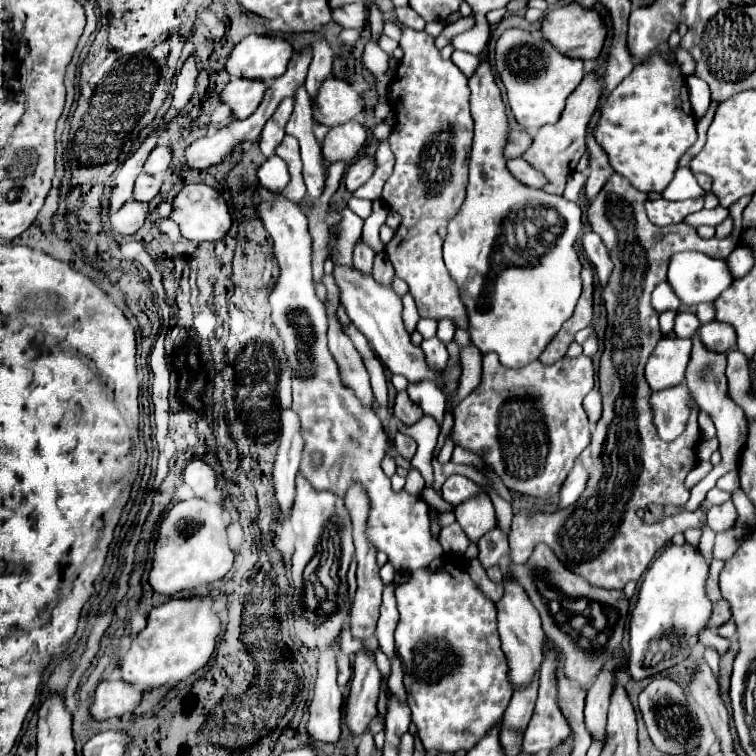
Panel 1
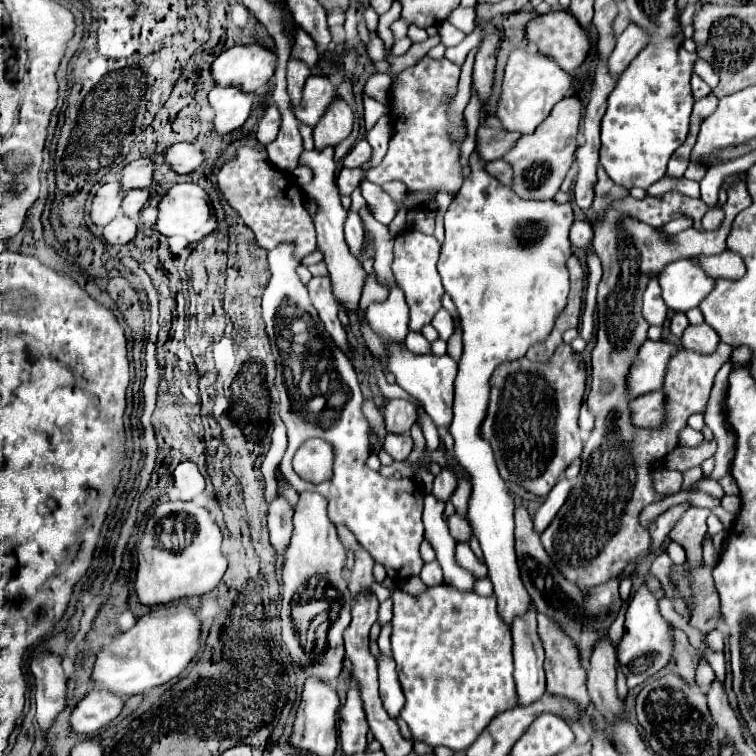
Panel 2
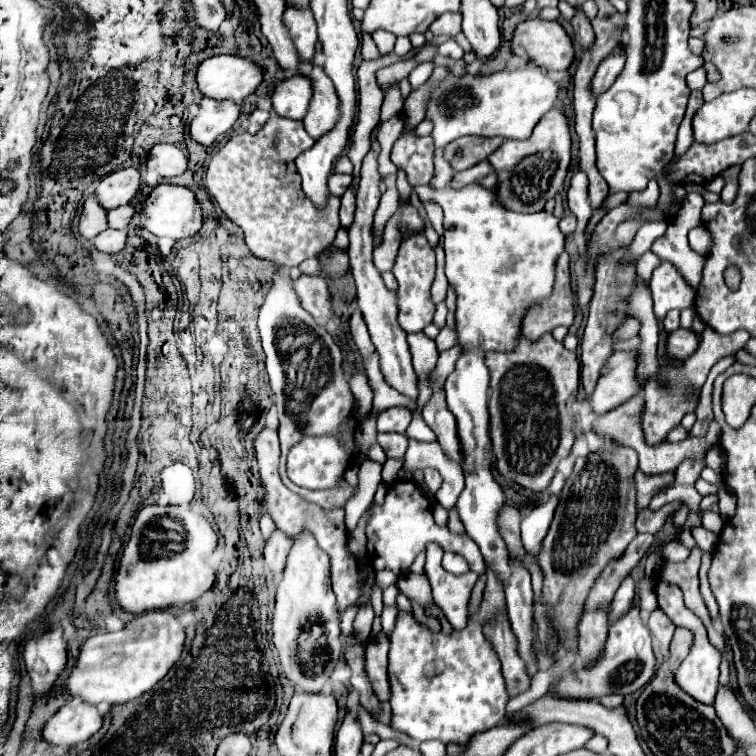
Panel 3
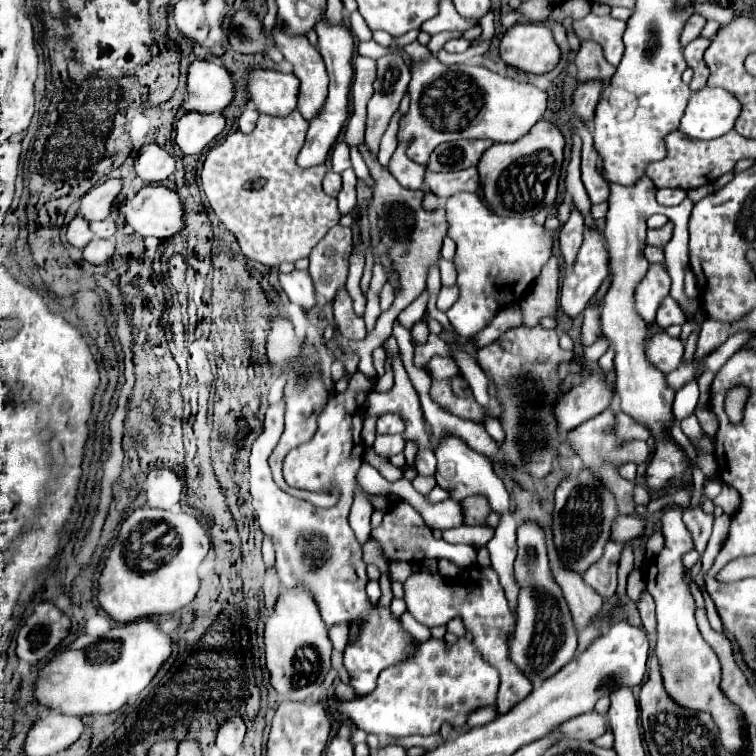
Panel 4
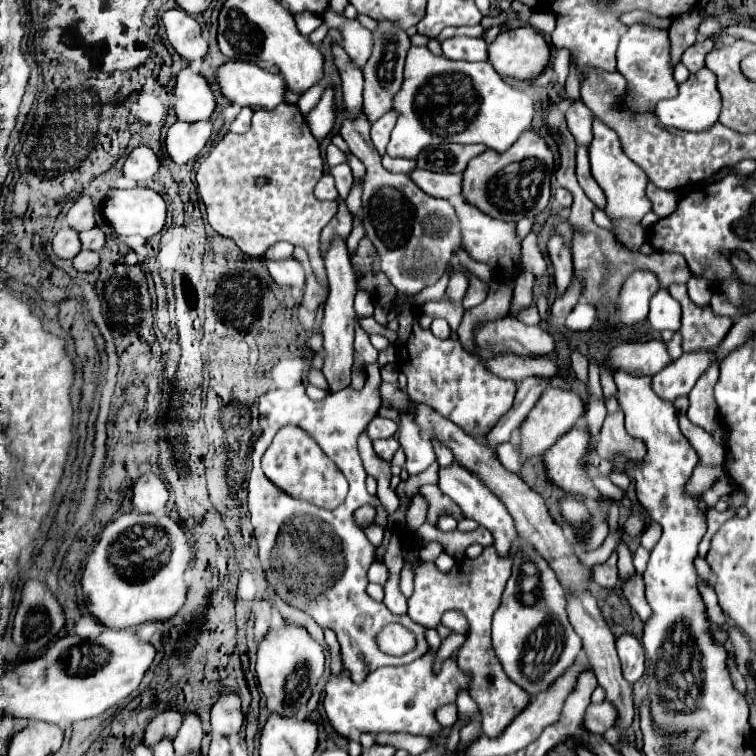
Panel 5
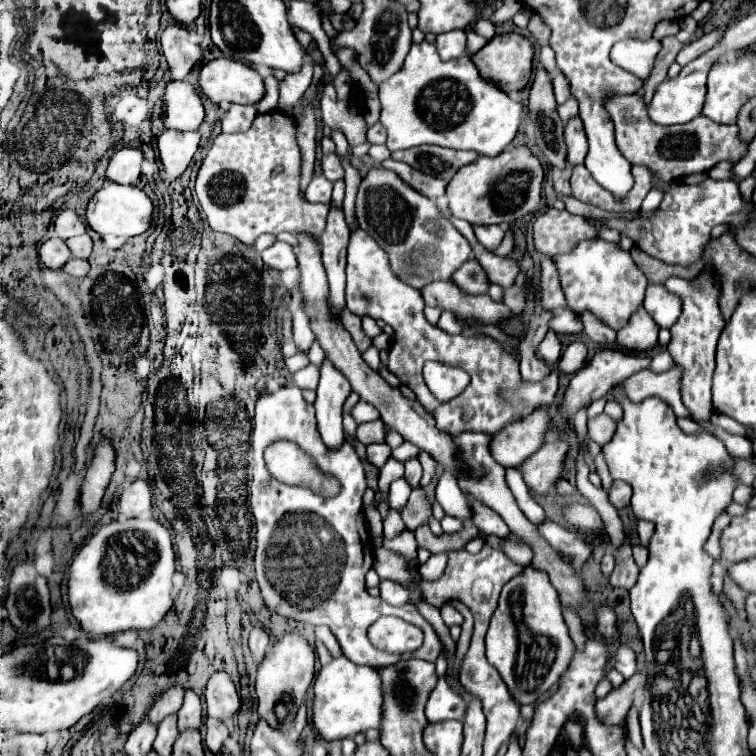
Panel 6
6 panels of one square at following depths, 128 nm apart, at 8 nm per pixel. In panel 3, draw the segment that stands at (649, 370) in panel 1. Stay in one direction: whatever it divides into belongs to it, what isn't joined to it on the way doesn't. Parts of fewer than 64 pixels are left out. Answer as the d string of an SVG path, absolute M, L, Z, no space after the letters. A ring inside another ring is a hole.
M618 350L608 358L596 384L594 396L588 398L594 414L604 414L616 408L616 404L624 404L624 400L630 400L632 396L642 392L642 382L636 374L636 368L636 350Z

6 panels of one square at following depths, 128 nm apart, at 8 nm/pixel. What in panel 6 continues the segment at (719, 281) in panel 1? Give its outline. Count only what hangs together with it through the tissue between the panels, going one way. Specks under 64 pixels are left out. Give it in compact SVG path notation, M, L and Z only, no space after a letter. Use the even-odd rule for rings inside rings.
M592 238L580 242L572 252L554 258L566 294L566 302L574 312L582 314L584 310L590 310L610 328L620 330L624 328L624 324L628 324L632 312L642 306L648 278L634 264L630 252L620 250L616 244L606 242L602 238Z

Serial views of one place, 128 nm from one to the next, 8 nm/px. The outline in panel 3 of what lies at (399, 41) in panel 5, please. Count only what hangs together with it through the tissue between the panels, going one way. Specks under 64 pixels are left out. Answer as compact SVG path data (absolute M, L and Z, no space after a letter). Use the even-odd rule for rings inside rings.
M374 142L370 152L364 158L362 164L362 178L360 178L360 188L358 188L358 198L356 198L356 216L354 216L354 224L348 230L350 232L350 248L348 248L348 256L350 256L350 270L352 276L356 280L356 288L358 288L358 306L364 312L364 320L368 324L368 332L372 338L372 344L376 346L376 352L380 354L380 370L384 374L384 380L396 388L398 392L416 398L418 396L418 388L416 388L416 372L412 368L412 360L410 360L410 350L408 350L408 342L406 342L406 332L400 328L398 324L398 294L388 290L380 278L380 272L374 268L372 264L372 222L374 222L374 212L378 208L380 202L380 174L378 174L378 152L380 152L380 144Z

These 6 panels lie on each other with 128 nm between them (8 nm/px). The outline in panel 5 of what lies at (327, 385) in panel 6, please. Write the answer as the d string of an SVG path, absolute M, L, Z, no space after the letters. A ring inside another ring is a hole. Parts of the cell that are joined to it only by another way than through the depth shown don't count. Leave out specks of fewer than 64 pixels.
M336 240L332 248L326 254L326 276L330 294L324 306L324 320L322 320L322 334L324 334L324 348L328 352L324 362L324 376L330 384L330 392L338 392L346 386L350 386L350 368L354 362L354 328L356 328L356 312L354 312L354 296L358 292L356 288L356 276L352 272L352 264L348 258L346 242Z

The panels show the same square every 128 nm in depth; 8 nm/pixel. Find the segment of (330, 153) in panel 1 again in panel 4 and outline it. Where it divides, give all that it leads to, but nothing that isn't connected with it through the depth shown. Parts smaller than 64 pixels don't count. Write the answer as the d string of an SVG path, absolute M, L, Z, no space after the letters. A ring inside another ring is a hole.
M276 26L272 40L278 44L284 58L294 66L294 76L300 80L298 112L310 122L320 114L328 96L328 74L324 60L306 36L286 36L282 28Z

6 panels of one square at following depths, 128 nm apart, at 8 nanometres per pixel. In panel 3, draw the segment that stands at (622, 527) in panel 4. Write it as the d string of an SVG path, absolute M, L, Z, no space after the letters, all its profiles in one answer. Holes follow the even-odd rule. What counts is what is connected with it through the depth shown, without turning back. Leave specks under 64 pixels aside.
M670 502L670 504L664 504L664 506L662 506L660 510L656 510L656 512L650 510L650 508L642 508L642 510L638 512L636 530L638 530L638 532L650 532L650 534L658 532L658 530L664 526L666 518L672 516L680 506L682 506L682 502Z

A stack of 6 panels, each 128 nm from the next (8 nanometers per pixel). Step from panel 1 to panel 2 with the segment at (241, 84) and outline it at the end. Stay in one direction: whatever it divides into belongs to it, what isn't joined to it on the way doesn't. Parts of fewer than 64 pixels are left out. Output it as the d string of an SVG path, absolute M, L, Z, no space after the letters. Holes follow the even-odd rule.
M216 86L210 96L210 106L216 110L214 126L220 134L228 134L236 128L240 128L246 118L250 116L254 94L242 92L240 88L220 88Z

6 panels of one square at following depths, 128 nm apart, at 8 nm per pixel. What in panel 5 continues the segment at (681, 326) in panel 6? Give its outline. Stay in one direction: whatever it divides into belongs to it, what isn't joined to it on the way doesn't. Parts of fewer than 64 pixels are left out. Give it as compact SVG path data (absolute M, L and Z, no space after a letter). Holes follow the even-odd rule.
M672 284L670 294L682 306L682 348L684 352L692 350L710 350L720 344L720 340L728 334L732 320L712 314L710 308L698 308L690 296L684 296L684 284ZM714 364L706 370L706 374L696 382L692 392L688 394L690 408L686 416L690 418L690 422L704 428L708 434L712 434L720 426L720 416L716 412L716 402L712 396L716 380L718 380L718 366Z

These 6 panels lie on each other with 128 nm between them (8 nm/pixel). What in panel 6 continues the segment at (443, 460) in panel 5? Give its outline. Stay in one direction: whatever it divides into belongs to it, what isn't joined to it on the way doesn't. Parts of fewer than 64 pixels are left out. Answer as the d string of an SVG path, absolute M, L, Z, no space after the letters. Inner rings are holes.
M444 470L442 476L438 478L436 502L446 510L448 516L464 520L470 518L470 506L466 502L466 494L460 490L456 474L452 474L450 470Z

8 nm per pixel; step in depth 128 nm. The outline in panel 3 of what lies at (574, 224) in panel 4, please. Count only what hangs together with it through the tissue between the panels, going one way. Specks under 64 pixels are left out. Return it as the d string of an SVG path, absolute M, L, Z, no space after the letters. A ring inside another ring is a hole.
M582 170L572 176L572 184L568 188L568 208L578 218L578 234L584 232L594 210L588 202L588 176Z

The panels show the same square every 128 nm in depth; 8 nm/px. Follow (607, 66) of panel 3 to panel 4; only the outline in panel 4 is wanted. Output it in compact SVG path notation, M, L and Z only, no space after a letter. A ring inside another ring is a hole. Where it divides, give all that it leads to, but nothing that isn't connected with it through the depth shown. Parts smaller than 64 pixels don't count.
M590 80L578 84L574 92L574 104L576 104L576 114L582 122L590 124L592 122L592 112L600 100L600 92L604 88L604 82L600 80Z

